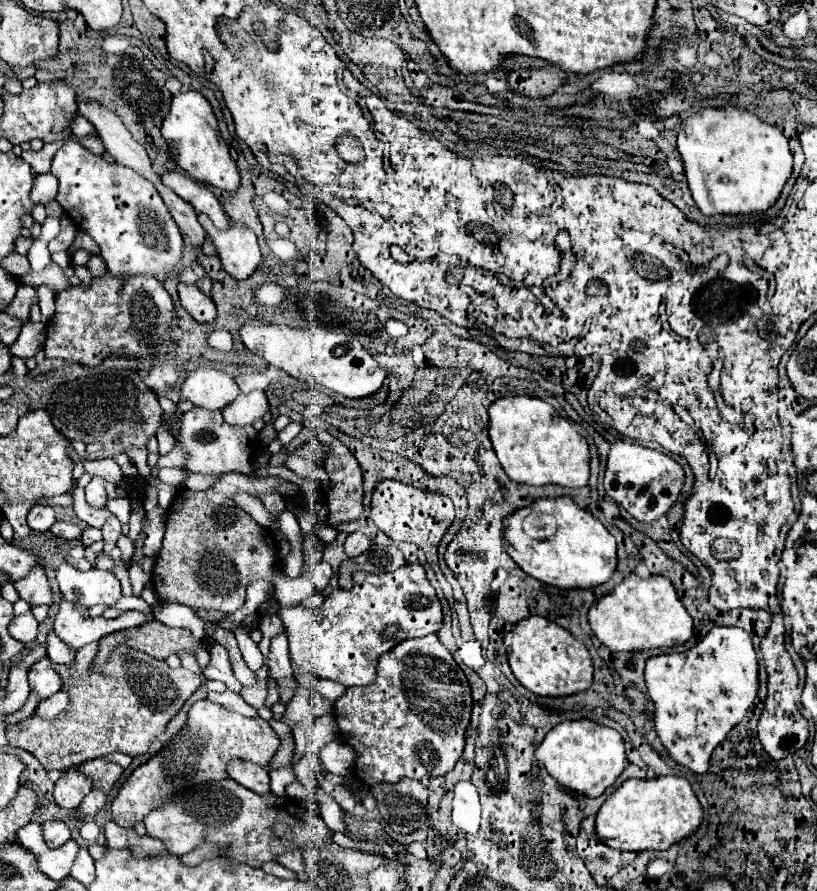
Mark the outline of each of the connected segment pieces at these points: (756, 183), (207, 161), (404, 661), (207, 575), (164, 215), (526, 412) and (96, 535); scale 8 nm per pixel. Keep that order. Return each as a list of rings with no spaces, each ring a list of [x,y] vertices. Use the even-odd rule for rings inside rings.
[[[738,105],[704,107],[684,119],[678,133],[678,151],[692,199],[704,215],[766,211],[792,173],[788,139]]]
[[[186,91],[186,93],[180,93],[172,99],[170,113],[162,123],[162,135],[170,145],[174,161],[192,179],[206,183],[206,185],[212,185],[212,187],[218,187],[218,189],[226,189],[226,191],[238,189],[240,171],[230,157],[226,141],[220,135],[214,111],[202,93]]]
[[[434,633],[420,637],[420,639],[406,639],[400,645],[396,645],[392,651],[384,653],[384,657],[380,657],[378,661],[378,671],[376,671],[376,679],[366,685],[366,687],[348,687],[346,693],[338,699],[336,703],[336,721],[338,721],[338,729],[344,735],[344,739],[348,741],[348,745],[352,745],[356,749],[356,753],[360,755],[356,759],[356,775],[366,781],[368,785],[376,785],[376,783],[396,783],[402,777],[410,777],[410,779],[424,779],[424,777],[434,777],[434,775],[446,775],[448,771],[454,769],[456,761],[460,759],[462,751],[464,751],[464,733],[466,727],[470,723],[470,711],[472,711],[472,697],[470,697],[470,685],[466,681],[464,671],[458,667],[458,663],[452,659],[450,651],[438,641],[438,637]]]
[[[224,473],[208,491],[178,491],[168,509],[162,551],[156,557],[152,571],[154,591],[160,599],[182,603],[192,609],[218,609],[228,615],[240,609],[246,601],[246,585],[258,577],[270,577],[274,573],[276,539],[269,530],[240,511],[234,505],[232,495],[240,491],[262,495],[274,489],[274,485],[274,479],[246,477],[244,481],[240,473]]]
[[[66,141],[56,151],[52,175],[60,183],[56,201],[76,227],[100,245],[100,257],[114,277],[144,273],[164,281],[166,275],[176,269],[184,241],[160,193],[148,179],[124,165],[106,163],[78,141]]]
[[[508,395],[488,407],[488,433],[506,475],[524,485],[582,487],[590,475],[590,453],[586,439],[552,405],[538,397]]]
[[[86,527],[84,533],[82,533],[82,537],[80,537],[80,541],[82,541],[84,547],[90,547],[92,543],[102,541],[102,531],[100,529],[94,529],[94,527]]]

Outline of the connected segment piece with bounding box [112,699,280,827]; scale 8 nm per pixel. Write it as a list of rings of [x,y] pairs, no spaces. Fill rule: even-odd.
[[[208,699],[196,701],[188,711],[186,727],[146,765],[138,767],[120,787],[120,793],[112,803],[112,817],[118,817],[118,825],[122,827],[134,827],[136,821],[142,821],[150,809],[166,803],[176,791],[204,781],[226,779],[226,763],[234,757],[254,761],[262,767],[268,765],[278,743],[280,741],[272,727],[260,717],[248,719]]]

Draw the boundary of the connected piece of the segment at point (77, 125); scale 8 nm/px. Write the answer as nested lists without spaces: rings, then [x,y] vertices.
[[[76,115],[74,119],[72,119],[72,125],[70,125],[70,129],[72,129],[72,133],[76,135],[76,137],[84,137],[84,135],[96,135],[94,133],[94,127],[82,117],[82,115]]]

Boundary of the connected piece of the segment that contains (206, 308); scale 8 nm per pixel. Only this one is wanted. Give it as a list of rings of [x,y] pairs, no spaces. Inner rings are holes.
[[[178,283],[178,295],[182,301],[182,307],[200,323],[210,323],[216,317],[214,301],[204,295],[196,285],[184,285]]]

